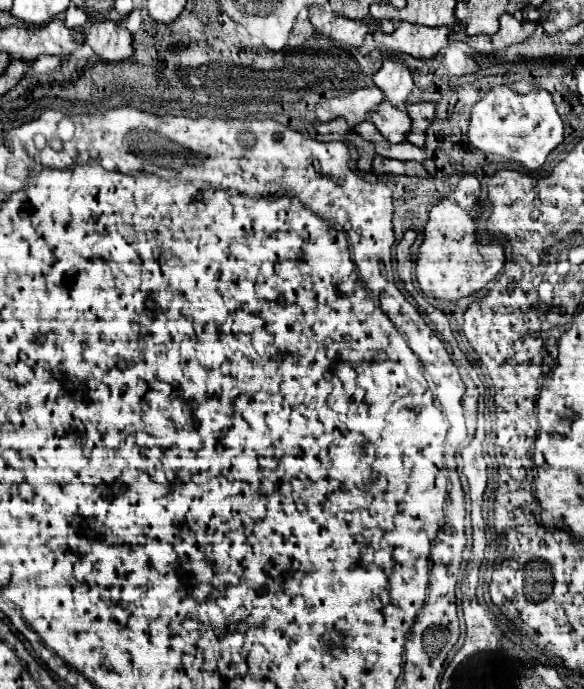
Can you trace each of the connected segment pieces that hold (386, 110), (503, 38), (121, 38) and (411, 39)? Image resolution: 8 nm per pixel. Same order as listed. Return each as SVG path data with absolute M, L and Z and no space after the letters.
M384 100L374 112L370 112L368 118L374 122L378 132L392 144L398 144L400 140L404 140L406 132L410 128L408 114L404 110L398 110L396 106L388 104L388 100Z
M503 14L500 19L500 30L492 35L493 51L503 50L511 45L526 40L536 30L536 23L518 21L513 15Z
M102 20L88 24L88 36L86 44L104 60L116 62L116 60L126 60L132 56L132 34L122 28L118 22Z
M400 22L392 34L384 34L384 42L386 46L398 52L428 60L434 58L448 44L448 34L450 34L448 26L430 28L430 26Z

